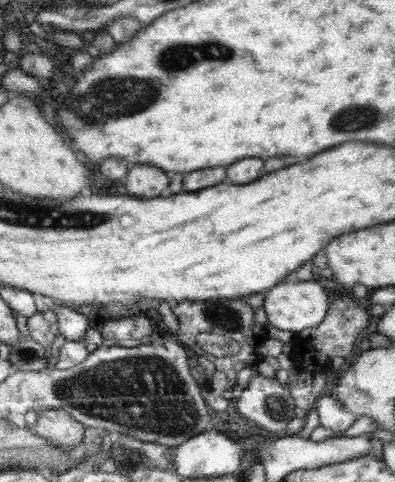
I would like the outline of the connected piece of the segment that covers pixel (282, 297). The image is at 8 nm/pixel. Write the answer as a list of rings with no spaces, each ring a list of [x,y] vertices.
[[[299,281],[296,284],[280,283],[265,293],[265,303],[262,306],[268,322],[282,331],[301,334],[304,330],[318,327],[324,323],[331,310],[330,296],[324,286],[316,281]]]

